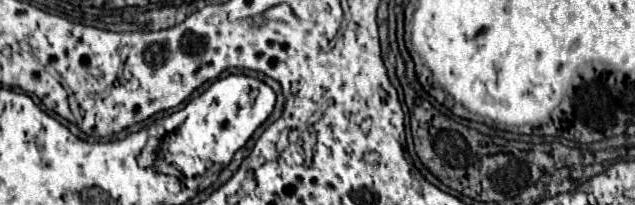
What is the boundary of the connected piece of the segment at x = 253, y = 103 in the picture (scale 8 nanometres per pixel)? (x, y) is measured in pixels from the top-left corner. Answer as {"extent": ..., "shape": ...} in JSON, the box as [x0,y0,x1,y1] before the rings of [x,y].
{"extent":[161,74,275,178],"shape":[[[231,74],[227,78],[215,80],[201,96],[193,98],[185,108],[169,114],[161,120],[165,136],[161,140],[161,150],[165,162],[173,164],[183,172],[185,178],[205,176],[207,168],[215,162],[227,166],[233,154],[245,146],[251,134],[267,120],[275,106],[275,92],[261,80]]]}

